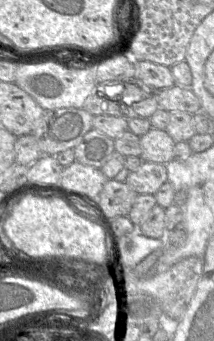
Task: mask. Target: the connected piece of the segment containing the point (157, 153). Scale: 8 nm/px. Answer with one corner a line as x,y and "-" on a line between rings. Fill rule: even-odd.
151,128
140,136
142,153
140,158
144,162
167,164
172,161
176,142
165,130

